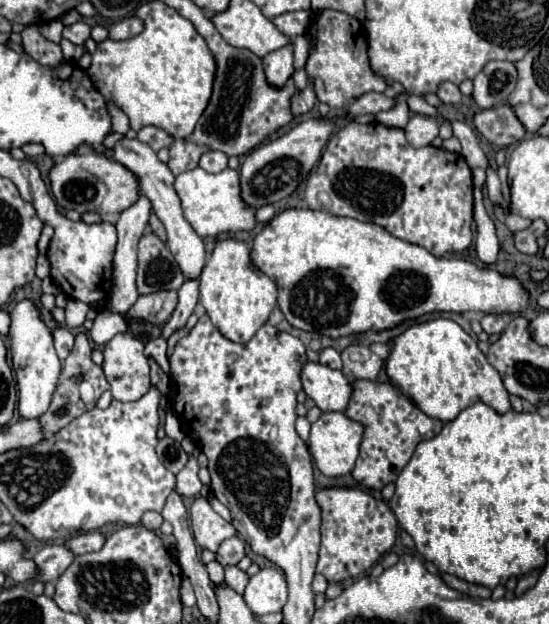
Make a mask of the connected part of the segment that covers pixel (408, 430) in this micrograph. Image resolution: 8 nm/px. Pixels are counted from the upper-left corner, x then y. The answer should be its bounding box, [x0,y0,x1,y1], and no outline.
[344,380,444,490]

